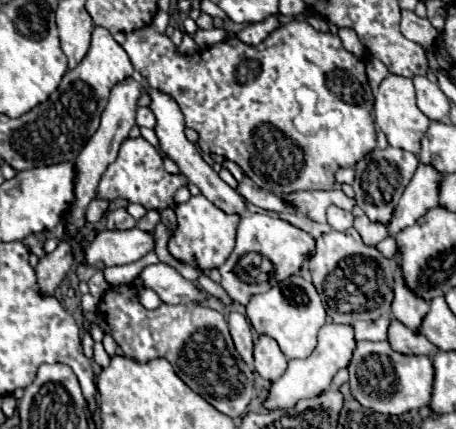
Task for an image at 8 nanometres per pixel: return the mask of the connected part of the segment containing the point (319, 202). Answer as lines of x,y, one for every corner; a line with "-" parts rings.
336,189
332,191
296,191
296,193
286,195
286,199
290,199
292,203
298,203
298,211
318,223
326,221
328,205
338,205
346,211
352,211
352,207
356,205
356,199
350,199
342,191
336,191

